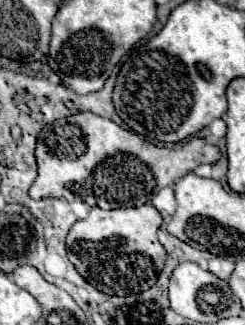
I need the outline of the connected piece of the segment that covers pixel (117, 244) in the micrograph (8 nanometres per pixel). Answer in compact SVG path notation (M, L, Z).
M152 204L118 210L94 206L88 218L78 220L68 232L68 260L88 284L104 294L128 296L144 292L156 284L166 262L166 250L158 242L160 224L162 216Z

